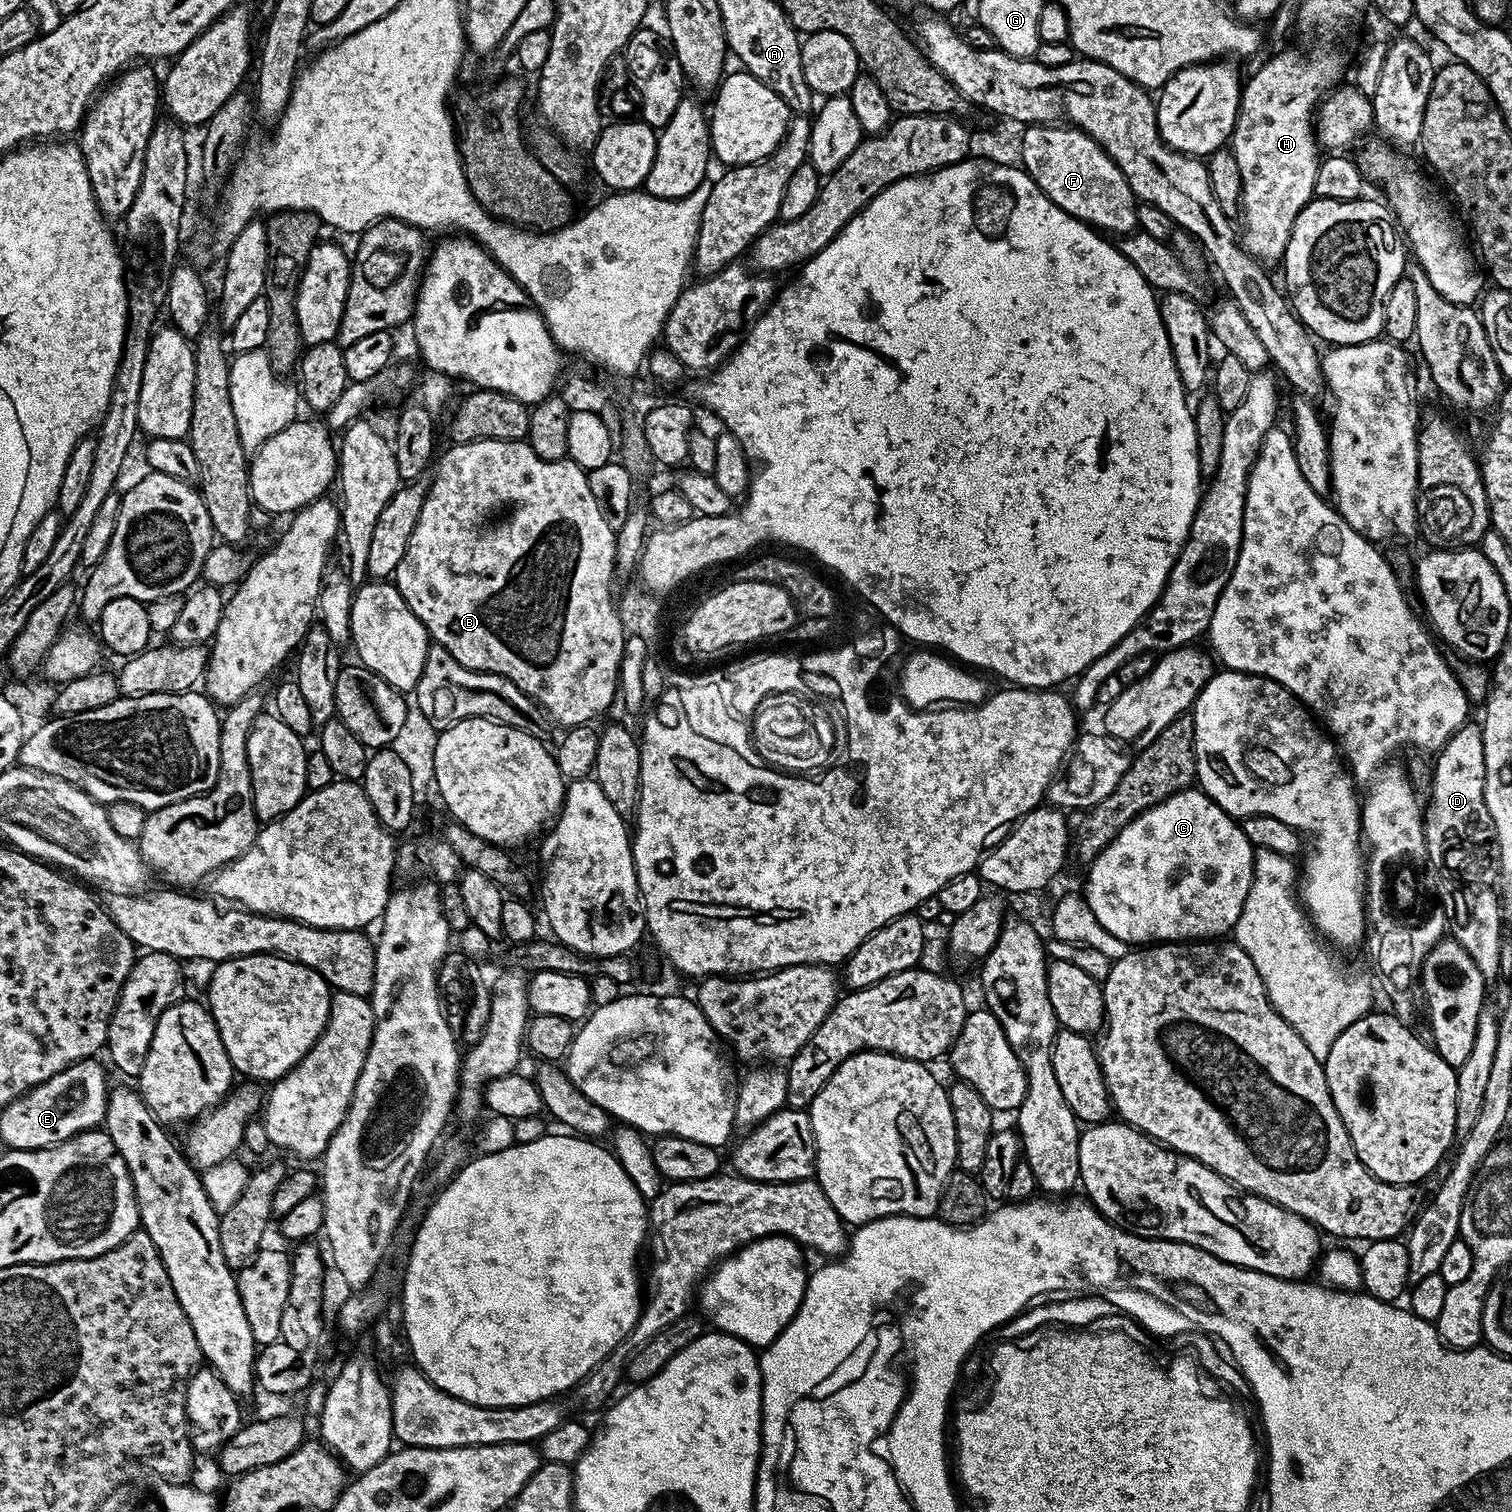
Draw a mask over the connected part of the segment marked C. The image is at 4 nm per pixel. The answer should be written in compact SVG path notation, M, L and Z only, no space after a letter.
M1199 787L1184 788L1131 820L1087 865L1090 910L1101 926L1129 946L1224 938L1235 929L1252 885L1254 849L1243 827Z

